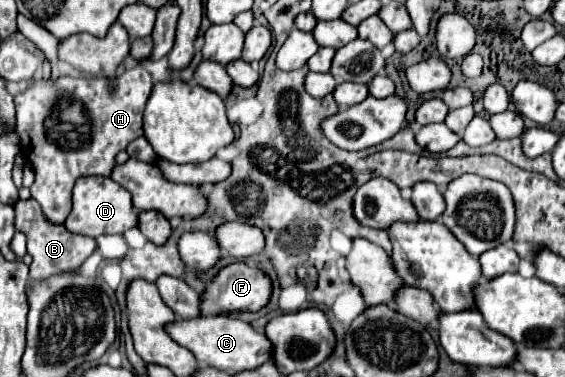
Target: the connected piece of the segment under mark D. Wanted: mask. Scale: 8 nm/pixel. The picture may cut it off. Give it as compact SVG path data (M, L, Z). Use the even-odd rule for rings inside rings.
M81 177L77 179L73 187L73 203L71 203L71 213L65 219L67 231L81 233L87 237L99 237L105 233L117 233L121 235L129 227L137 225L137 215L133 211L131 195L119 185L113 183L113 179L103 179L103 177Z

